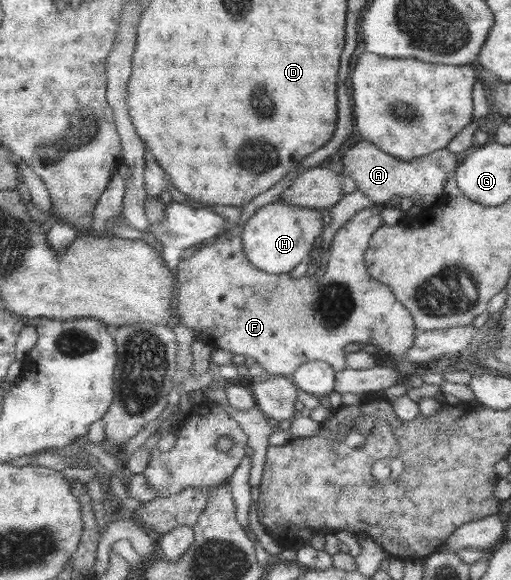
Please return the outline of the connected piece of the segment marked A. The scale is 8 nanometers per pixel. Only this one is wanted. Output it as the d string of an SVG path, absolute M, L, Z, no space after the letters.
M360 141L350 147L342 154L341 175L349 175L356 183L356 190L361 191L369 197L374 205L388 203L393 195L401 197L411 197L423 199L423 207L429 207L436 203L437 199L443 195L444 185L448 177L456 171L457 157L450 153L448 149L438 149L426 154L424 157L416 158L411 162L399 160L369 141Z

